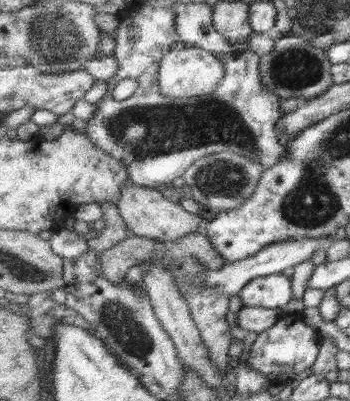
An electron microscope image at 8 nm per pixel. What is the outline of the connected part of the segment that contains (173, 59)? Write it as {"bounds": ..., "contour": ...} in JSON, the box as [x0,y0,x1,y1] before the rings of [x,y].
{"bounds":[159,45,226,100],"contour":[[[176,45],[161,62],[159,69],[161,93],[166,95],[166,98],[180,98],[180,100],[212,94],[217,86],[221,85],[225,77],[225,70],[226,66],[222,65],[214,53],[199,47]]]}

